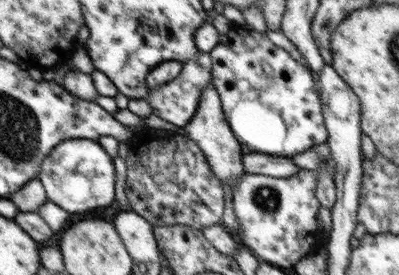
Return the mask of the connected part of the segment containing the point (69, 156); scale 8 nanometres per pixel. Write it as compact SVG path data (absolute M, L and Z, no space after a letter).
M76 138L63 141L44 158L38 178L42 180L48 198L66 212L90 212L114 202L115 173L112 157L97 140Z

